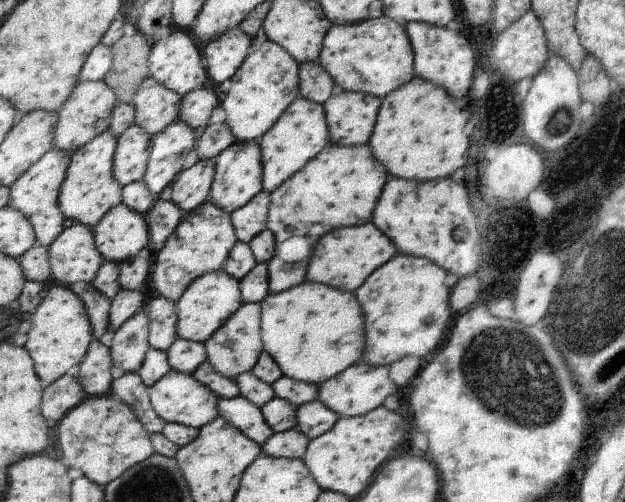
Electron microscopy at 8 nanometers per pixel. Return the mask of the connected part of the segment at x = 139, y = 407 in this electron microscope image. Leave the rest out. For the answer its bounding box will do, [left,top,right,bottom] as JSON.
[111,373,166,434]

